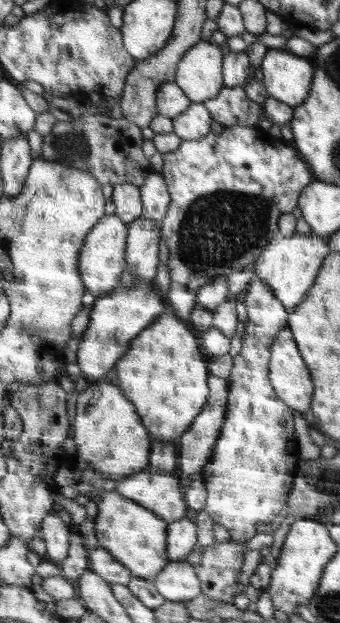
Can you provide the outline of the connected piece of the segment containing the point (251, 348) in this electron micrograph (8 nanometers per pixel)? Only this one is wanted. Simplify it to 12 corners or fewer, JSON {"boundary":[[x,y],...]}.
{"boundary":[[242,294],[227,413],[200,472],[230,539],[273,522],[293,490],[292,410],[270,380],[286,305]]}

